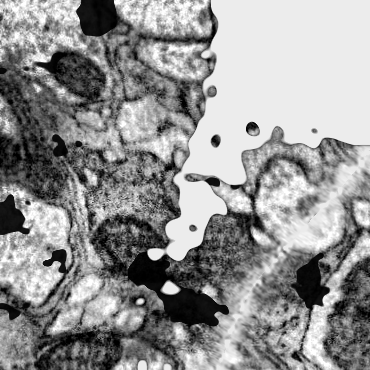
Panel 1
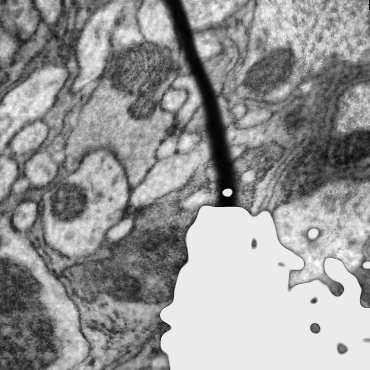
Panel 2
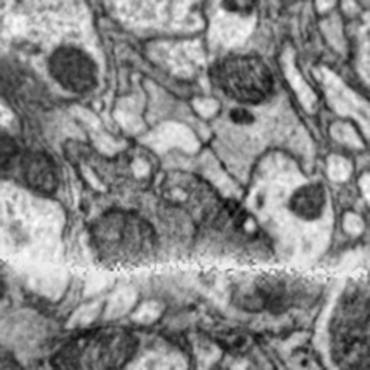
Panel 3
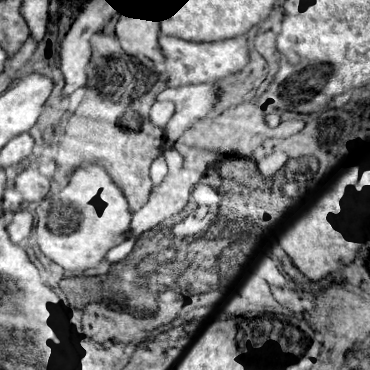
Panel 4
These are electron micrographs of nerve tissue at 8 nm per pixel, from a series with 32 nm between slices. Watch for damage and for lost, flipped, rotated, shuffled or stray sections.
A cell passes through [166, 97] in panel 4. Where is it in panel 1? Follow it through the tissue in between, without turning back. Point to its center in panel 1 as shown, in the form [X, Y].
[193, 96]

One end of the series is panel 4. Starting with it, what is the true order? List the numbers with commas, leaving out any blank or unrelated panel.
4, 2, 1, 3

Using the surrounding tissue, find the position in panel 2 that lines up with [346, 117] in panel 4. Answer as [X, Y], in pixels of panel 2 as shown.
[312, 105]

